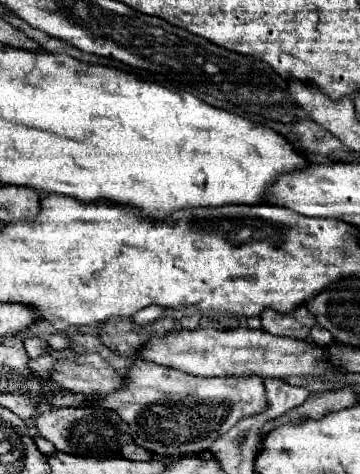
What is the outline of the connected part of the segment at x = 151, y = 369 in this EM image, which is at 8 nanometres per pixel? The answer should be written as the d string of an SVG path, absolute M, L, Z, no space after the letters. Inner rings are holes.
M137 360L131 364L127 376L127 386L105 398L91 398L81 394L49 394L55 406L63 404L97 404L99 408L113 408L129 424L135 444L149 448L157 456L187 456L193 452L205 452L209 446L229 432L245 416L261 414L269 408L263 378L249 376L249 380L233 380L233 376L223 378L203 378L191 376L175 368L159 366L149 360Z

